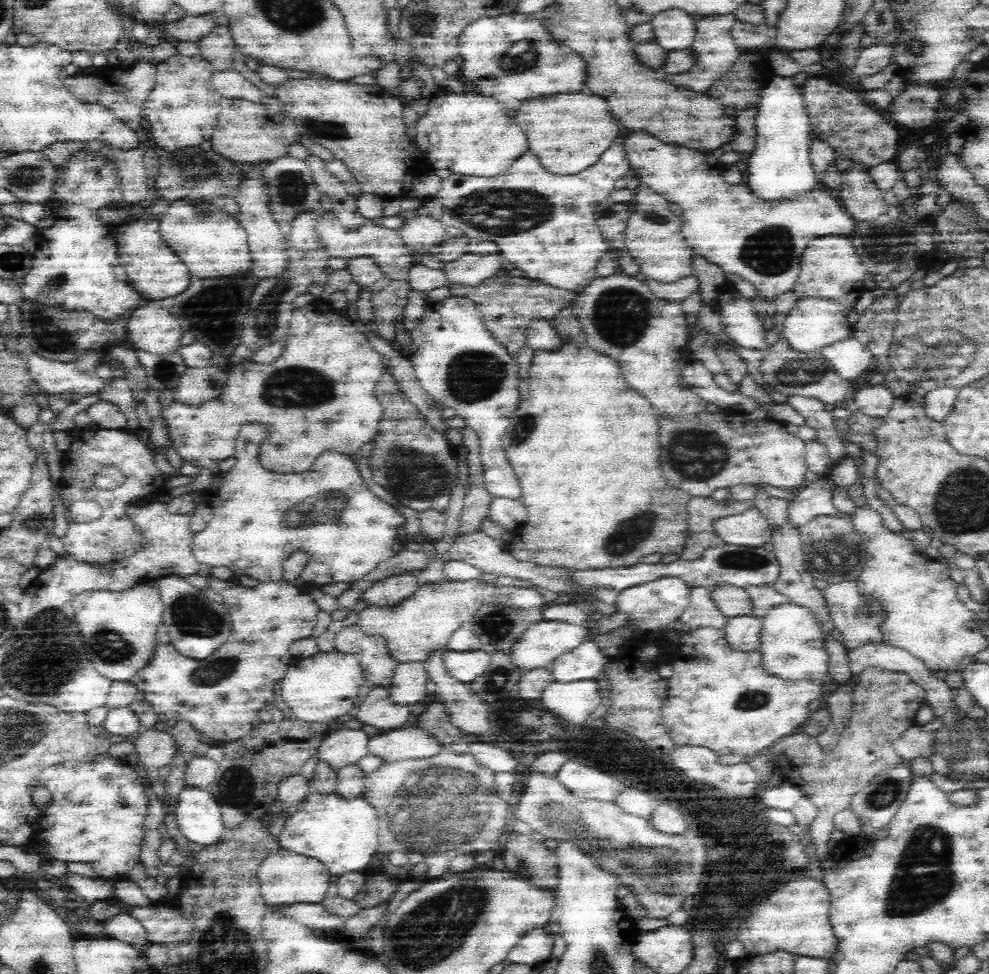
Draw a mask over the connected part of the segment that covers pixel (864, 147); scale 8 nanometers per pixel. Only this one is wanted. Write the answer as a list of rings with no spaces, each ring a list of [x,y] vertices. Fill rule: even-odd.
[[[808,76],[803,87],[805,107],[808,116],[810,116],[811,138],[814,138],[815,134],[819,140],[826,141],[826,144],[829,144],[840,158],[856,159],[860,161],[860,164],[866,164],[869,167],[893,160],[898,153],[901,139],[898,135],[897,126],[883,112],[878,113],[878,111],[867,106],[866,100],[857,89],[832,84],[821,76]]]

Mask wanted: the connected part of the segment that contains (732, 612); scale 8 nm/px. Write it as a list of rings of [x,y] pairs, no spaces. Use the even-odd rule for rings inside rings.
[[[732,585],[714,587],[712,599],[718,610],[727,619],[748,616],[752,609],[752,601],[742,587]]]

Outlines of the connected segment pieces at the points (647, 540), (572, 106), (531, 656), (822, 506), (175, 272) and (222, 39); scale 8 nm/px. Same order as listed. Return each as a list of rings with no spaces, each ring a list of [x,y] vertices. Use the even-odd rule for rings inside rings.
[[[582,334],[563,341],[560,348],[535,350],[528,376],[530,398],[522,401],[518,406],[501,441],[507,460],[519,480],[521,486],[520,498],[528,513],[528,519],[525,523],[513,532],[513,538],[507,545],[508,553],[518,562],[532,562],[554,568],[567,568],[571,571],[631,567],[642,556],[650,556],[650,554],[658,554],[658,552],[660,554],[674,553],[679,556],[684,550],[686,538],[689,536],[689,527],[687,509],[679,508],[676,505],[680,502],[686,504],[690,497],[679,489],[672,488],[670,490],[670,486],[666,484],[666,478],[662,476],[662,468],[660,468],[660,452],[658,452],[660,446],[658,446],[658,436],[656,436],[658,424],[652,424],[652,422],[656,422],[656,414],[644,398],[638,398],[638,394],[634,390],[626,390],[622,372],[618,370],[616,361],[610,360],[607,356],[600,356],[599,352],[592,350],[592,347],[588,346],[584,334]],[[616,514],[618,514],[618,530],[598,530]]]
[[[564,94],[548,98],[532,98],[522,104],[514,118],[528,138],[530,150],[540,158],[542,166],[552,174],[568,176],[592,166],[598,156],[618,138],[619,122],[608,112],[608,102],[594,94]]]
[[[542,619],[516,640],[508,655],[518,668],[546,670],[558,656],[570,652],[589,636],[587,626]]]
[[[825,475],[815,480],[812,484],[808,482],[802,490],[795,494],[795,498],[788,505],[788,521],[794,527],[808,525],[815,516],[834,515],[852,520],[852,514],[845,514],[836,509],[832,503],[832,490],[834,483]]]
[[[138,219],[134,224],[120,226],[116,232],[120,264],[124,267],[132,288],[136,288],[135,291],[146,300],[176,298],[190,284],[191,274],[188,274],[183,261],[160,240],[158,220]]]
[[[216,25],[198,42],[200,55],[210,61],[215,70],[232,69],[233,53],[236,49],[229,27]]]

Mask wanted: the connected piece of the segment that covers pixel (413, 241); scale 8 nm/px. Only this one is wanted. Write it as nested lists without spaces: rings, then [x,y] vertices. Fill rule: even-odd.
[[[423,212],[414,218],[404,219],[398,231],[402,242],[413,251],[422,247],[432,248],[450,237],[440,220],[434,220]]]

